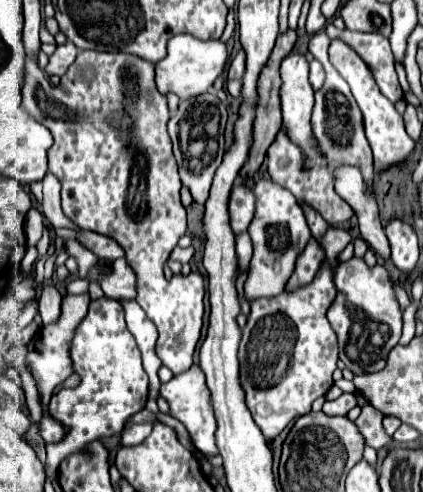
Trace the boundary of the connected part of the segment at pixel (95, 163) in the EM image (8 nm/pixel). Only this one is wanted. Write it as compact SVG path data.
M24 28L24 46L26 46L26 84L24 84L24 100L22 106L26 108L26 112L36 118L40 124L44 124L52 136L54 136L54 146L48 152L48 170L60 180L62 184L62 210L64 216L70 218L74 224L78 224L84 230L92 230L98 234L106 234L110 238L114 238L122 250L126 252L126 262L130 264L130 268L136 272L136 302L142 306L142 310L146 312L146 316L156 324L158 328L158 340L156 340L156 354L162 360L164 366L168 366L174 374L180 374L182 370L188 370L192 366L194 360L194 348L200 340L200 330L202 330L202 316L204 316L204 278L200 272L190 272L188 276L172 276L170 280L166 280L164 276L164 264L172 252L172 248L176 246L176 242L186 234L186 210L180 202L180 186L182 182L178 176L178 166L172 154L172 142L166 130L166 122L168 122L168 106L166 106L166 98L160 96L160 92L156 92L156 88L152 88L152 62L146 60L136 60L136 56L128 56L122 52L96 52L96 50L84 50L78 52L76 60L72 62L72 66L66 70L66 74L60 78L58 86L50 86L46 80L42 80L42 68L38 68L36 64L36 54L40 52L40 38L38 38L38 28Z

